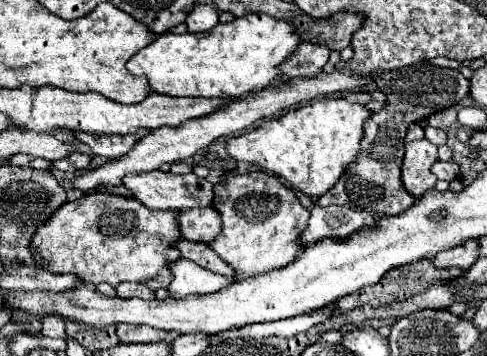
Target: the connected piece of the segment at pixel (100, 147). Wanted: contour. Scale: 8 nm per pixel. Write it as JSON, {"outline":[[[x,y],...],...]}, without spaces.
{"outline":[[[136,130],[134,134],[80,134],[76,132],[76,140],[80,140],[82,144],[86,144],[92,154],[98,154],[98,156],[104,156],[104,158],[120,158],[124,156],[142,136],[146,136],[148,130]]]}

